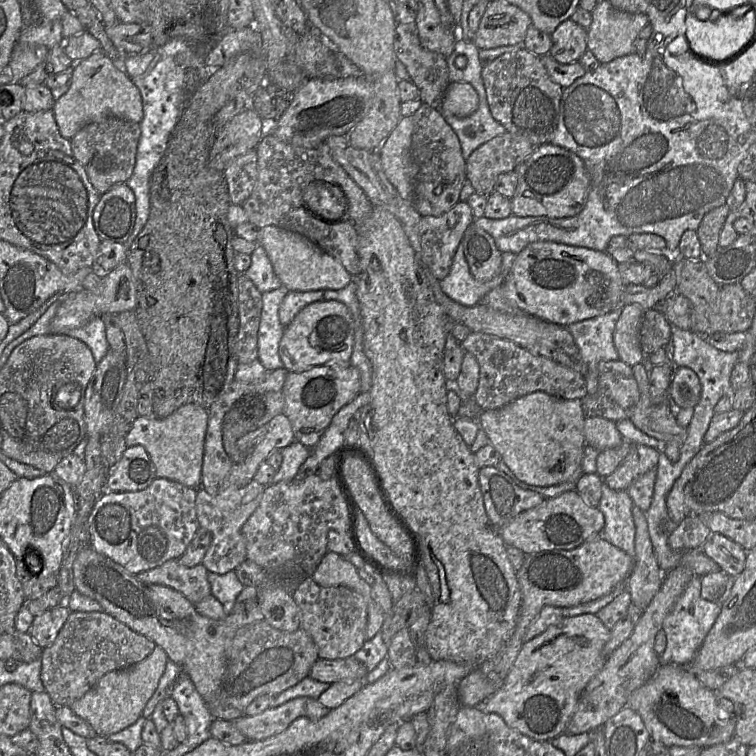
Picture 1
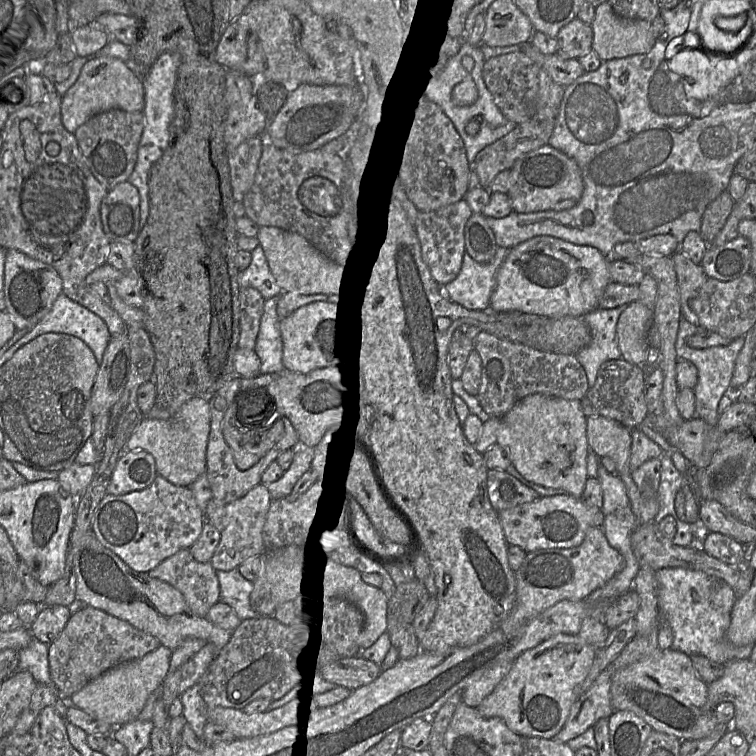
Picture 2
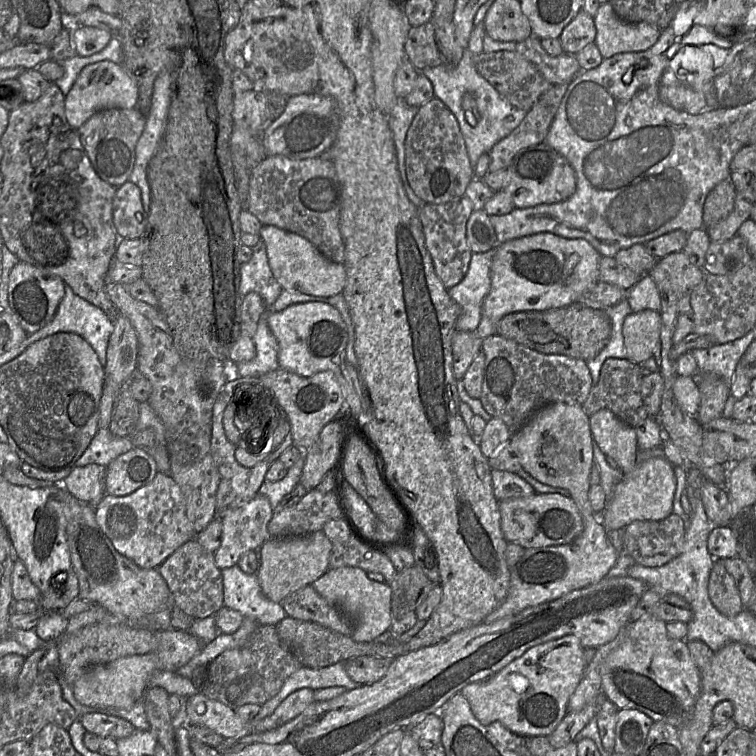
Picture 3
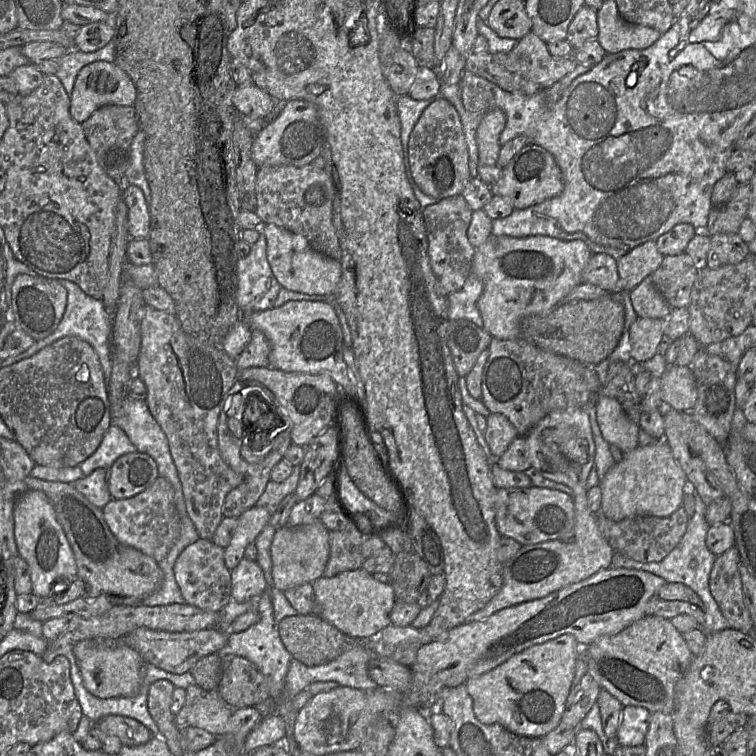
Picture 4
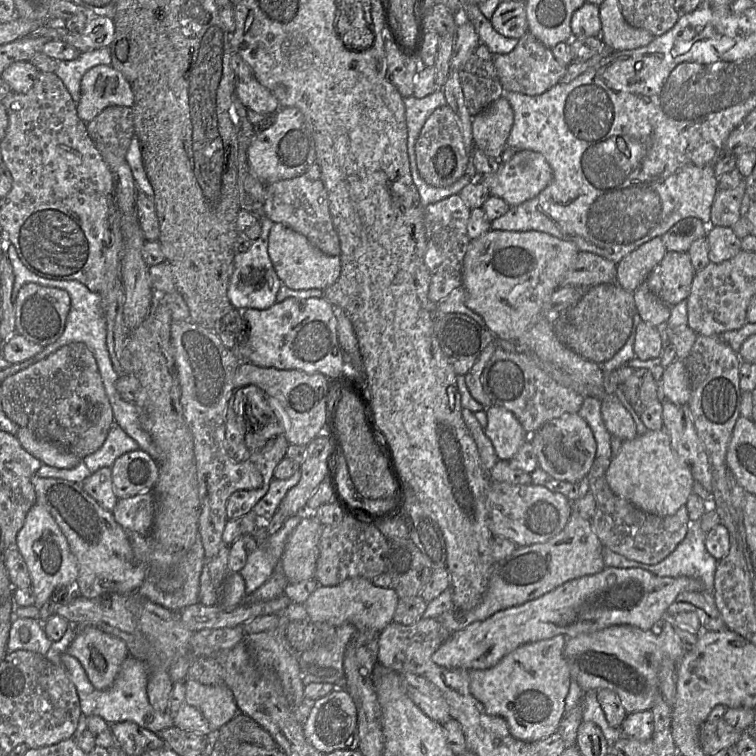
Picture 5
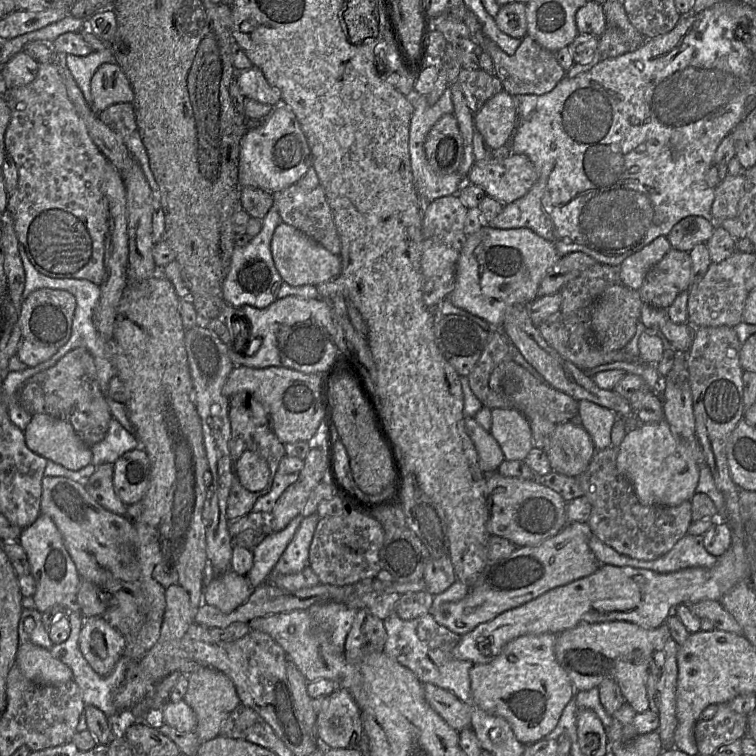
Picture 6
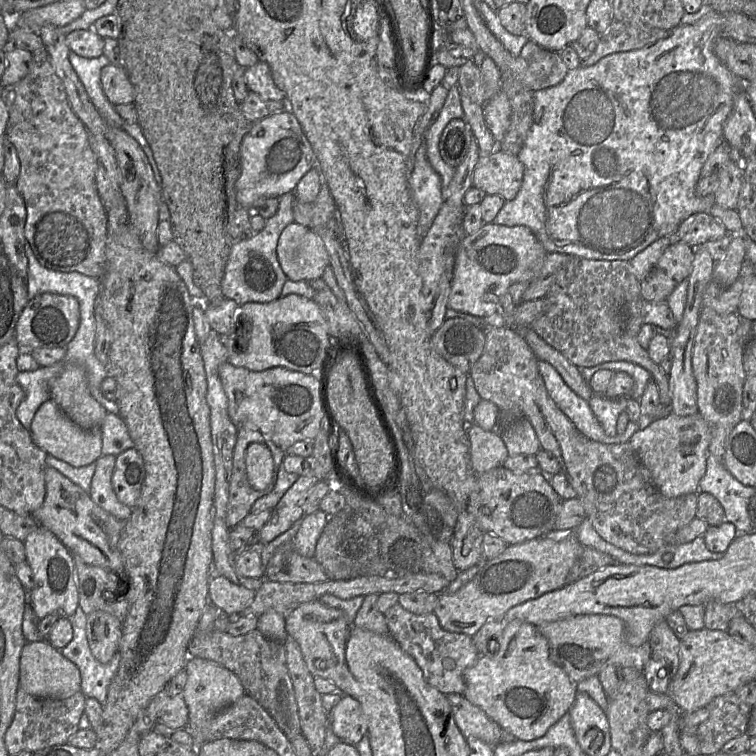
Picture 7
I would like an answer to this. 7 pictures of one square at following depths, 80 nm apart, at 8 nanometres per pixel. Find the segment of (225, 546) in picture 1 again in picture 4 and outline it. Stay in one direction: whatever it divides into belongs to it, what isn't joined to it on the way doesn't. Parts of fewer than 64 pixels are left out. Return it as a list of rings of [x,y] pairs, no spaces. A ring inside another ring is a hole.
[[[253,506],[238,517],[238,525],[227,547],[224,561],[229,570],[234,569],[242,558],[246,547],[255,542],[262,529],[269,524],[271,514],[264,508]]]

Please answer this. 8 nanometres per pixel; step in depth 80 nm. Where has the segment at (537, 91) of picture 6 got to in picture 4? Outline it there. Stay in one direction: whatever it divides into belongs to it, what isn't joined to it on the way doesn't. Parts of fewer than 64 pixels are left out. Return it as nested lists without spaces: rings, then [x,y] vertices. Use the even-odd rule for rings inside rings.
[[[532,31],[522,37],[511,51],[505,53],[507,53],[507,68],[511,71],[521,74],[525,78],[528,78],[537,84],[540,89],[546,89],[550,87],[571,72],[577,65],[572,55],[570,57],[563,58],[556,58],[552,56],[547,49],[547,43]]]

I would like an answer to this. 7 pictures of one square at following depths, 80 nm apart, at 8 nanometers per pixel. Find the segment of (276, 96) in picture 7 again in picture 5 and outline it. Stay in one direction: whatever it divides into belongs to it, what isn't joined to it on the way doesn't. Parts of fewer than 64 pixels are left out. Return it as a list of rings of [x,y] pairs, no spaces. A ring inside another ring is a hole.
[[[254,76],[250,79],[238,80],[235,94],[247,109],[257,113],[272,115],[281,108],[274,94]]]

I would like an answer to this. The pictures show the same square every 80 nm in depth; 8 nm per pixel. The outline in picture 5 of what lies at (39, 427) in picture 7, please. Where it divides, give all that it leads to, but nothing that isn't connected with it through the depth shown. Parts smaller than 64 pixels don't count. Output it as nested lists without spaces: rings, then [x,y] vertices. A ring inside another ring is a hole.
[[[20,428],[17,435],[22,447],[42,464],[61,469],[71,469],[82,460],[60,445],[38,438],[28,428]]]

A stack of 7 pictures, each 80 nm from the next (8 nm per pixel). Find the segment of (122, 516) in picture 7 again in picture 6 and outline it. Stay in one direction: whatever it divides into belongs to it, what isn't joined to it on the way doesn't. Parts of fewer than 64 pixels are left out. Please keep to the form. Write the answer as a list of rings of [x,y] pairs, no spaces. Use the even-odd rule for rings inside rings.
[[[104,463],[96,467],[85,486],[88,494],[104,509],[120,516],[126,516],[126,506],[116,495],[113,485],[114,465]]]

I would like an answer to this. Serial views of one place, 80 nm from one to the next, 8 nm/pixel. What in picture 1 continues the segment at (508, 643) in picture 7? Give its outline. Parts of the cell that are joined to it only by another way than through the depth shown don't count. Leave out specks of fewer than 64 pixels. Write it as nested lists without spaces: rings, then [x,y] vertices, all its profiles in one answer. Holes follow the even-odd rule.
[[[591,613],[568,616],[560,624],[549,626],[544,632],[523,644],[503,685],[482,703],[481,710],[497,713],[511,728],[537,740],[551,741],[565,733],[580,695],[591,679],[604,667],[607,658],[603,655],[603,648],[610,638],[610,632],[597,615]]]

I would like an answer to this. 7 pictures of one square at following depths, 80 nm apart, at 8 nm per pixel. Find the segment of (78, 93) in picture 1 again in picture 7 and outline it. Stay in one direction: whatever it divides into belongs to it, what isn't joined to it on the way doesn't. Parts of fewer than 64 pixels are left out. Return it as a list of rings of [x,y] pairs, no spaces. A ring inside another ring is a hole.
[[[109,64],[101,71],[101,86],[108,101],[116,106],[135,101],[135,90],[124,69]]]

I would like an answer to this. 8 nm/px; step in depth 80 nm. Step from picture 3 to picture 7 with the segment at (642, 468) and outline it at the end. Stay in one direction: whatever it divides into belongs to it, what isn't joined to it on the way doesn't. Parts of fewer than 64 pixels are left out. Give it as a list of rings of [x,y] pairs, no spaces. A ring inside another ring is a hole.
[[[697,412],[690,416],[671,413],[668,417],[654,420],[643,428],[640,426],[640,429],[632,435],[628,443],[637,451],[659,492],[666,497],[674,498],[690,493],[700,493],[698,485],[707,468],[711,439],[712,428],[700,413]]]

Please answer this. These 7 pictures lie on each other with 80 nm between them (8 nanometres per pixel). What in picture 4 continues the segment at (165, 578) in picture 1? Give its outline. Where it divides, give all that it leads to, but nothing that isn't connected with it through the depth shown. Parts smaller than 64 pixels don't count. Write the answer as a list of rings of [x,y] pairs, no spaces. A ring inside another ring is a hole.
[[[198,538],[178,556],[173,567],[184,603],[210,611],[219,611],[231,600],[231,573],[224,561],[224,548],[211,540]]]

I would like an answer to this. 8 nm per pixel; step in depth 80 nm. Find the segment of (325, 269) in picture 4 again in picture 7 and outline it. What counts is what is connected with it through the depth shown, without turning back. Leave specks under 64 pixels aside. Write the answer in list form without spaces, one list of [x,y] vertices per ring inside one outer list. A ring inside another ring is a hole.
[[[294,222],[281,232],[276,254],[282,271],[291,281],[321,278],[329,265],[329,255],[318,234]]]

